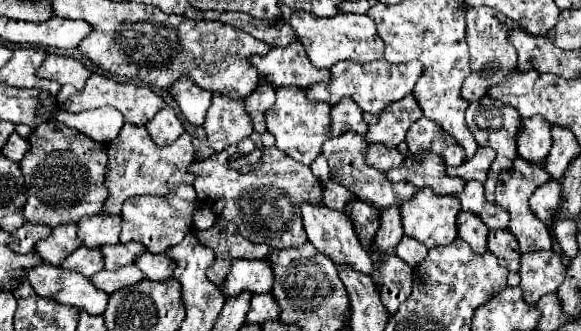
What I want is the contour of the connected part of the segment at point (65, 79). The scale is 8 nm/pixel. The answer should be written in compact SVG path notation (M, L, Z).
M47 55L45 63L39 69L39 77L45 79L53 79L61 85L75 85L77 89L81 89L85 85L85 81L89 79L91 69L85 67L83 61L73 59L73 57L61 57L61 55Z

